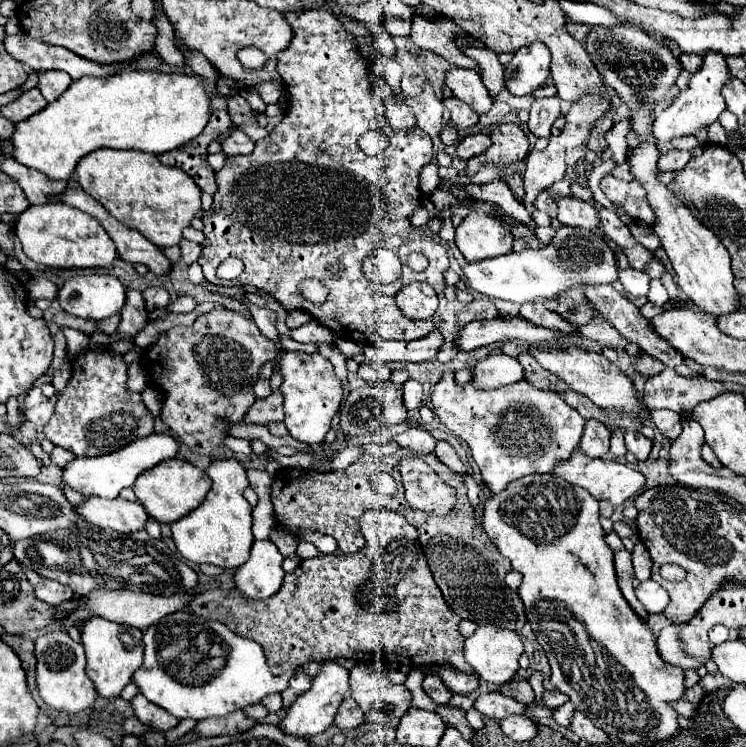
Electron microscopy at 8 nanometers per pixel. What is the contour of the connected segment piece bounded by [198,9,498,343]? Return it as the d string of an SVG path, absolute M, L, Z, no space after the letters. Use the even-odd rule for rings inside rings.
M324 9L292 11L286 13L286 19L288 23L292 23L294 39L290 47L280 53L278 71L284 79L290 105L278 127L266 139L258 141L250 155L228 157L226 165L216 173L218 191L214 193L212 209L206 211L202 217L204 249L198 263L204 269L204 277L214 285L224 285L224 281L216 275L216 269L228 257L238 257L244 263L244 271L232 283L254 285L274 295L284 305L284 309L288 311L304 309L310 315L314 315L322 325L332 329L338 337L358 343L374 343L382 339L416 341L430 335L432 331L440 331L444 341L454 341L466 323L474 319L498 317L498 309L488 299L486 299L486 313L472 313L472 311L458 313L454 309L456 303L440 303L438 311L424 321L414 321L400 313L398 305L394 303L394 295L398 293L400 287L412 281L424 281L432 285L438 297L442 299L442 291L446 285L444 283L444 271L448 269L446 249L438 239L428 237L420 227L414 227L408 219L408 215L420 207L420 199L422 199L420 171L426 163L432 161L432 141L418 127L408 131L396 131L388 125L384 117L384 103L378 97L376 85L370 81L370 65L366 65L366 61L354 51L352 35L342 27L342 23L332 13ZM352 175L356 175L360 183L368 183L368 187L364 189L368 195L366 203L370 207L368 211L370 215L368 217L364 215L362 223L360 223L360 187L352 187ZM412 251L418 251L428 257L430 265L426 271L416 273L408 267L408 255ZM330 263L344 265L344 273L340 279L328 279L324 275L324 267ZM310 277L320 279L328 287L326 303L314 305L312 301L302 297L300 283Z

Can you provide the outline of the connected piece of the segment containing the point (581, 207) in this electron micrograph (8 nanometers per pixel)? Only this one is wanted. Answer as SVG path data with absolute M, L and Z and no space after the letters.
M574 195L570 197L560 197L556 199L558 205L558 221L564 225L574 225L574 227L584 227L592 231L600 231L598 227L598 211L594 205L576 199Z

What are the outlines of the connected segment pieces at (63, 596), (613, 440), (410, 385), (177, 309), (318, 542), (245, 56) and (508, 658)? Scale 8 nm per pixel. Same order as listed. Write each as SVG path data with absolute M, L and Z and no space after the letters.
M24 569L26 571L26 577L28 581L34 585L34 591L36 591L36 597L48 605L60 605L60 603L66 603L66 601L72 601L74 599L74 591L58 581L48 581L44 577L40 577L38 573L30 571L30 569Z
M614 431L610 437L610 451L616 457L624 457L626 455L626 447L624 447L624 433L622 431Z
M408 379L404 383L404 405L406 409L418 409L422 401L422 385L414 379Z
M182 296L171 303L167 309L172 313L189 313L195 309L196 305L193 298Z
M302 533L300 539L306 539L306 541L310 541L312 545L316 545L316 549L318 549L320 553L334 553L334 551L338 549L338 543L336 543L332 537L322 535L322 533Z
M246 47L238 51L238 59L244 67L248 69L257 69L263 67L267 62L265 54L254 47Z
M494 625L478 627L474 631L474 635L468 637L466 643L464 643L466 661L472 665L472 669L478 673L480 679L494 683L494 685L504 685L504 683L512 681L512 677L520 669L518 659L520 659L522 651L524 651L524 647L522 647L518 633L514 633L510 629L500 629L500 627L494 627Z

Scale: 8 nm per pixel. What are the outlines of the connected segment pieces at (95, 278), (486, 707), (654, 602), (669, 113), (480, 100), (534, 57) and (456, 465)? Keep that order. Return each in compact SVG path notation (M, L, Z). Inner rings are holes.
M78 275L58 291L60 307L76 317L102 321L122 313L128 287L112 275Z
M482 693L476 699L474 709L480 711L482 715L486 715L486 717L492 717L492 719L500 721L508 715L524 713L524 703L518 703L512 697L506 697L502 693Z
M652 579L636 587L636 597L648 613L662 613L664 607L668 607L668 591L664 591L664 587Z
M706 53L702 69L698 73L694 73L690 79L690 87L686 91L682 91L678 95L678 99L674 99L674 103L666 111L658 113L656 123L652 127L654 137L662 139L662 141L690 137L690 135L696 135L700 129L710 127L714 121L718 121L718 115L726 109L726 103L724 103L724 97L720 95L720 89L728 81L728 77L730 77L730 73L728 73L728 65L724 61L724 55Z
M454 69L446 75L446 83L452 89L454 97L458 97L466 105L470 105L478 115L490 111L492 97L476 71Z
M532 43L516 51L504 69L508 75L506 89L512 95L530 95L550 77L550 51L544 43Z
M438 441L436 443L436 457L444 463L444 465L448 465L452 471L456 471L456 473L460 473L460 475L464 475L466 473L466 467L464 467L464 463L458 459L458 455L456 455L456 451L450 447L450 443L448 441Z

